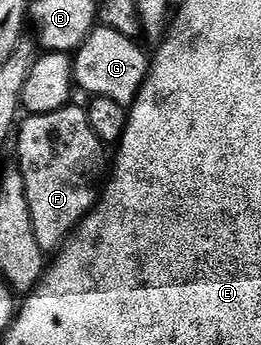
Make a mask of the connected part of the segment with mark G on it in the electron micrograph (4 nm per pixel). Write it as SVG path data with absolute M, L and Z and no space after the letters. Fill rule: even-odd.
M96 25L83 45L73 54L73 82L87 93L87 96L117 100L117 104L130 108L139 95L139 89L145 84L149 69L149 54L146 54L139 42L123 35L113 28Z

